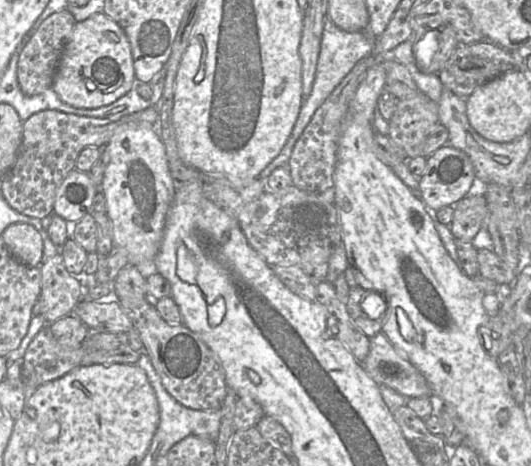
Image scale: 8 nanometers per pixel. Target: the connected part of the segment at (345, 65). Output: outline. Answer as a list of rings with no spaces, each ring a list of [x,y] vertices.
[[[326,18],[324,20],[320,52],[318,56],[312,91],[310,95],[303,101],[295,125],[284,147],[278,156],[275,157],[262,170],[257,178],[265,182],[265,180],[275,168],[286,166],[288,164],[293,147],[309,123],[314,112],[322,105],[322,103],[331,94],[334,88],[343,80],[343,78],[345,78],[345,75],[353,69],[355,64],[371,54],[374,41],[374,39],[370,38],[363,32],[347,32],[338,28],[330,19]]]

